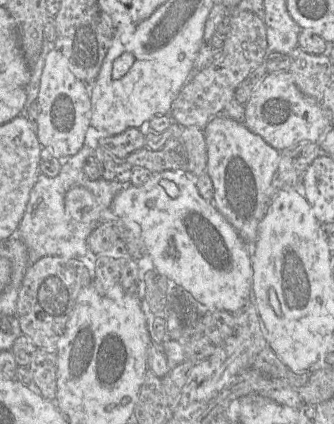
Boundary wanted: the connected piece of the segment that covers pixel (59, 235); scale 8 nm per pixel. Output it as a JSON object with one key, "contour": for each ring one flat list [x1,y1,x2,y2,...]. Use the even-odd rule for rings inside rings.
{"contour":[[84,145,78,153,62,160,62,166,56,177,48,177,39,173,30,192,24,214,16,235,24,242,28,251,29,264,35,263,45,256,59,256,81,260,87,253,87,238,92,227,76,227,76,222,66,213,64,197,66,192,75,186,88,189,100,205,100,222,118,218,111,210,115,196,125,187,116,179,112,181,99,178,90,180,83,167,87,157,92,156,94,148]]}

